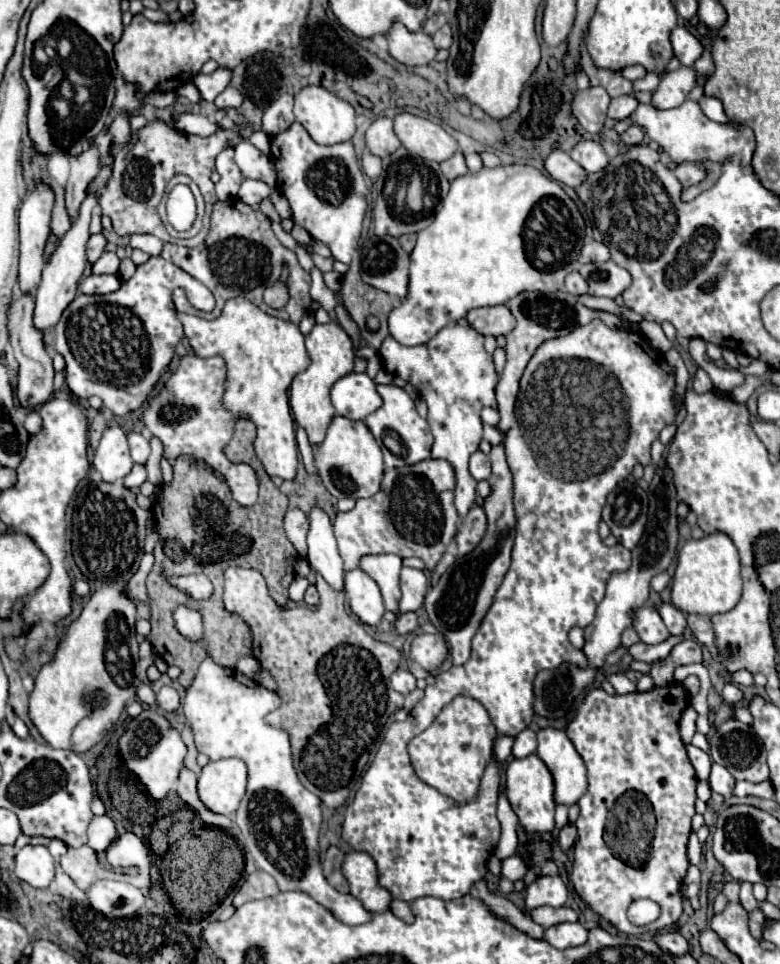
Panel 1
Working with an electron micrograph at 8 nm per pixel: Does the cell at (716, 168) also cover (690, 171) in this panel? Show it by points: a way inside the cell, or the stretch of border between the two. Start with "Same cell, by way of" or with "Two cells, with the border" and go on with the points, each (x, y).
Two cells, with the border (694, 188), (696, 185), (703, 182), (707, 176), (708, 171), (705, 168), (703, 168), (703, 166), (701, 166), (702, 161)

